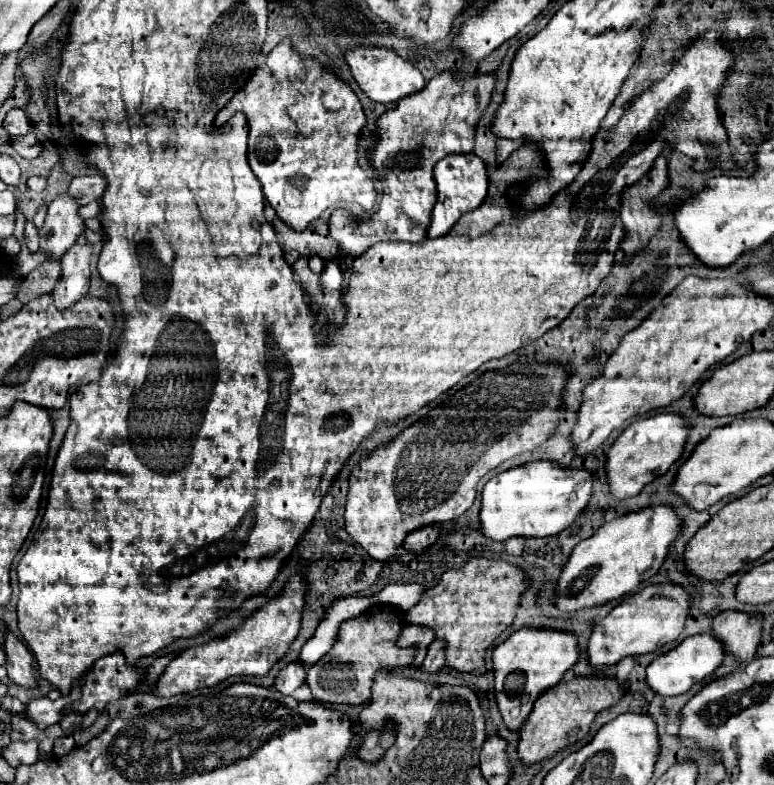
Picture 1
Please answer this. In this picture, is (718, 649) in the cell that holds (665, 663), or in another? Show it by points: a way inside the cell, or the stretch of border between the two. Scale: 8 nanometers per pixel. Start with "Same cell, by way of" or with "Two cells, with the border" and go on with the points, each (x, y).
Same cell, by way of (667, 660), (689, 667)

